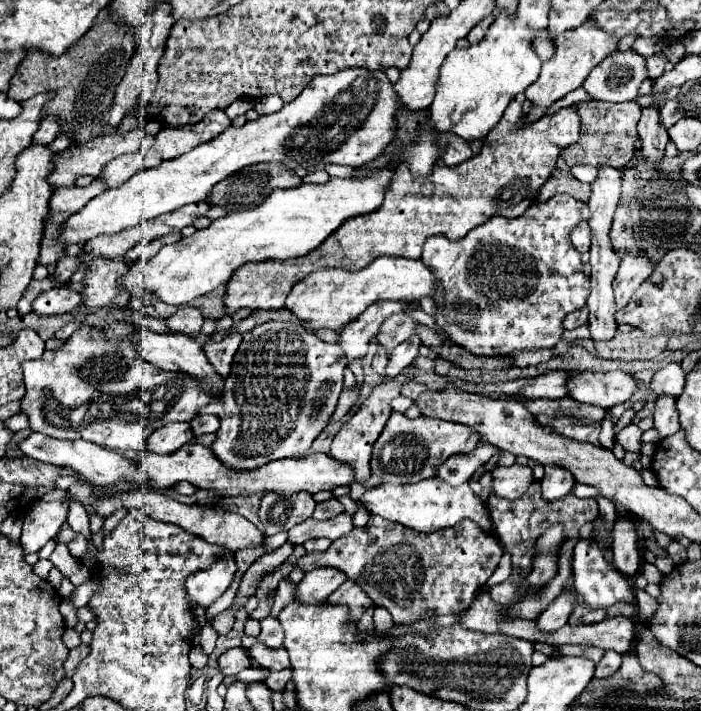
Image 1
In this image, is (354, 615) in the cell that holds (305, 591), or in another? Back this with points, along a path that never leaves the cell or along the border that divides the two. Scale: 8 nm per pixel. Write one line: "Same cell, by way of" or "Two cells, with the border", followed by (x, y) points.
Two cells, with the border (326, 602), (326, 600), (331, 596), (331, 593), (334, 593), (341, 585), (343, 585), (343, 583), (345, 583), (345, 581), (348, 580)

